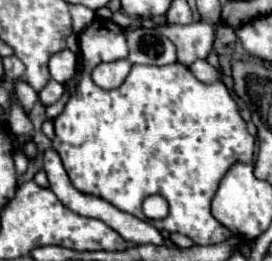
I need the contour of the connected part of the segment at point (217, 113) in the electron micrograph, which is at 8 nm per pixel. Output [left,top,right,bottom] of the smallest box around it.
[52,17,254,245]

